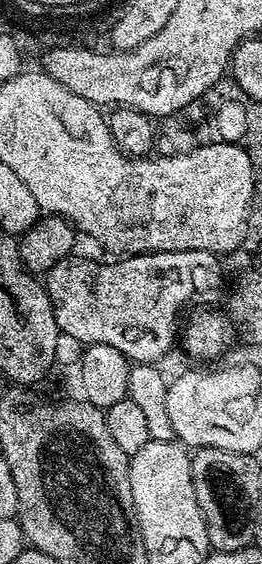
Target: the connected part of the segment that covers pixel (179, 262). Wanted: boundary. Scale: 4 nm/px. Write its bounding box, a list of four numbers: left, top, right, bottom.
[46,250,218,362]

